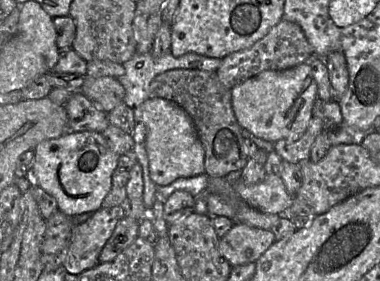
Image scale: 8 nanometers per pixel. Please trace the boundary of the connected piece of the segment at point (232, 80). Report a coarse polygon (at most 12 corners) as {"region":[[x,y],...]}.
{"region":[[283,18],[215,73],[231,90],[262,71],[312,58],[298,24]]}

